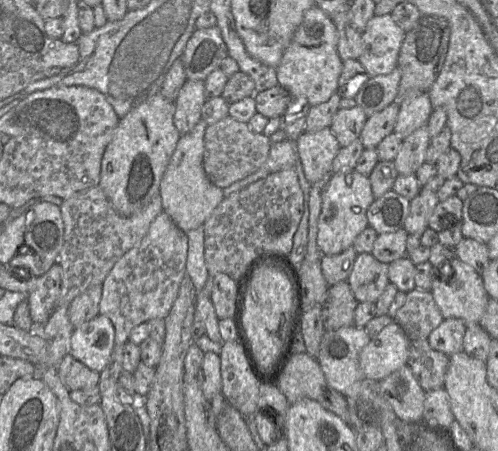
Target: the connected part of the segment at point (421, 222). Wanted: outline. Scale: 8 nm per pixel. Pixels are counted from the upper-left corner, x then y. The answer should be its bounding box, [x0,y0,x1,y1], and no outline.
[403,191,438,235]

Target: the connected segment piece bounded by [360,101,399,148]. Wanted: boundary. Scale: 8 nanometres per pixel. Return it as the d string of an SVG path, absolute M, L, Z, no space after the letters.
M399 101L369 116L360 134L364 148L376 148L389 134L393 133L399 112Z

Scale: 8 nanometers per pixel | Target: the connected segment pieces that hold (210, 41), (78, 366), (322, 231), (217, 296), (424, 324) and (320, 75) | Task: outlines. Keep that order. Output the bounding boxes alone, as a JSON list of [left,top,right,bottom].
[[181,25,227,81],[57,353,99,391],[317,169,374,255],[210,273,239,320],[393,289,443,341],[275,5,343,106]]

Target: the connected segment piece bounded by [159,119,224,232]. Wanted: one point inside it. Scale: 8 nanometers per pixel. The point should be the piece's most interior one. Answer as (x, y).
(188, 197)

